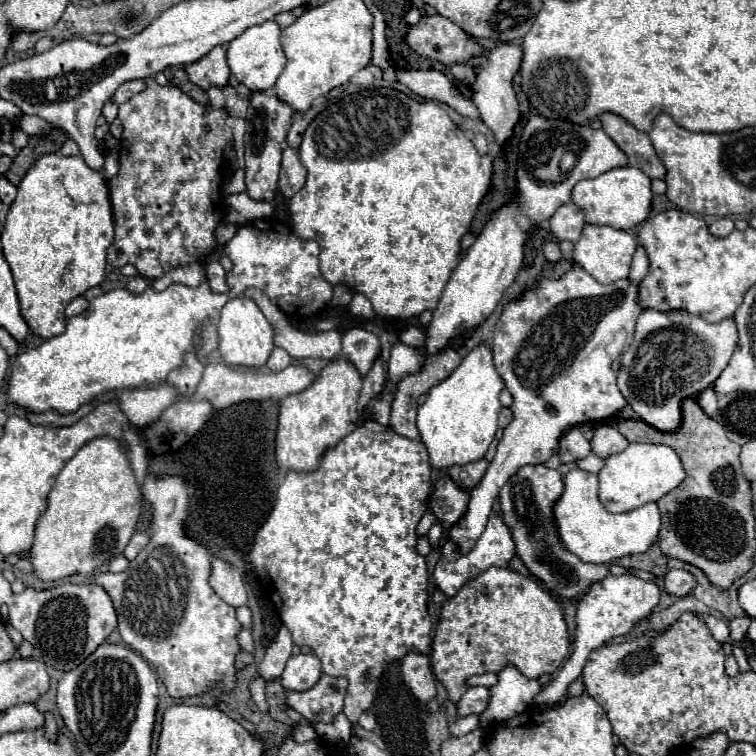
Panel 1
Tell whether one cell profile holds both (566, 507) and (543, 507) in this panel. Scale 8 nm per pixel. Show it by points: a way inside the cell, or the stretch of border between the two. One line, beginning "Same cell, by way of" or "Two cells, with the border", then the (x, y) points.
Two cells, with the border (564, 475), (564, 493), (562, 493), (562, 497), (554, 505), (556, 527), (566, 549), (582, 560)

